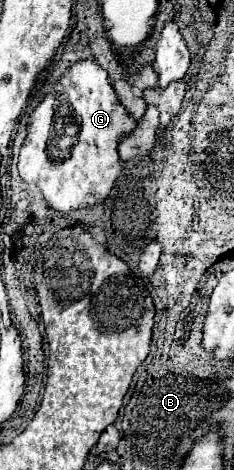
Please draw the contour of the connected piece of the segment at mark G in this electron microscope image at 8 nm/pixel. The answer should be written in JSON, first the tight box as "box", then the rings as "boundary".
{"box":[19,58,137,214],"boundary":[[[93,58],[81,60],[61,76],[53,92],[49,92],[29,116],[27,138],[19,152],[19,174],[23,182],[37,184],[49,208],[59,214],[69,214],[103,204],[105,198],[113,192],[117,178],[121,176],[123,162],[119,160],[117,144],[121,138],[129,136],[133,128],[137,128],[137,122],[129,114],[125,114],[125,108],[117,100],[117,94],[109,82],[109,74],[101,66],[97,66]]]}

